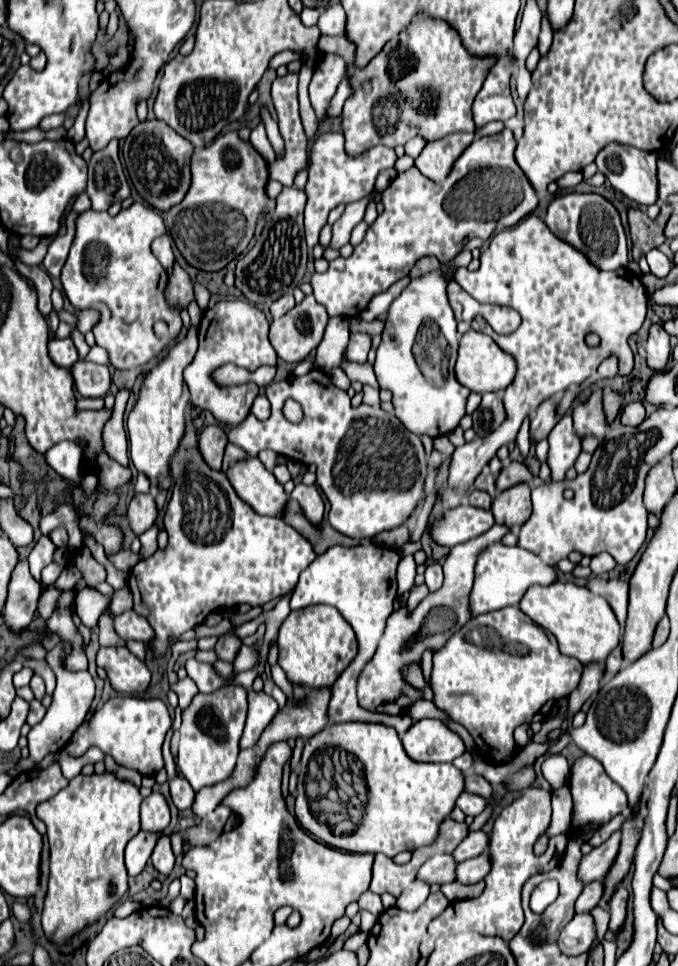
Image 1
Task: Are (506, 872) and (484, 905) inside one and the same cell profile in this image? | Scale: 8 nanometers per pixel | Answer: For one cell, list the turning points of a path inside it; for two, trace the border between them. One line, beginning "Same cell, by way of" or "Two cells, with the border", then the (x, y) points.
Same cell, by way of (502, 895)

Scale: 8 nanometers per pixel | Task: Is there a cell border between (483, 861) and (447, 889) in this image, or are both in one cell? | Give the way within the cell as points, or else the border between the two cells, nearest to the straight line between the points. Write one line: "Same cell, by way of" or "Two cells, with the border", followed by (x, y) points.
Two cells, with the border (455, 881), (460, 882), (461, 884), (469, 885), (476, 884), (484, 880)

